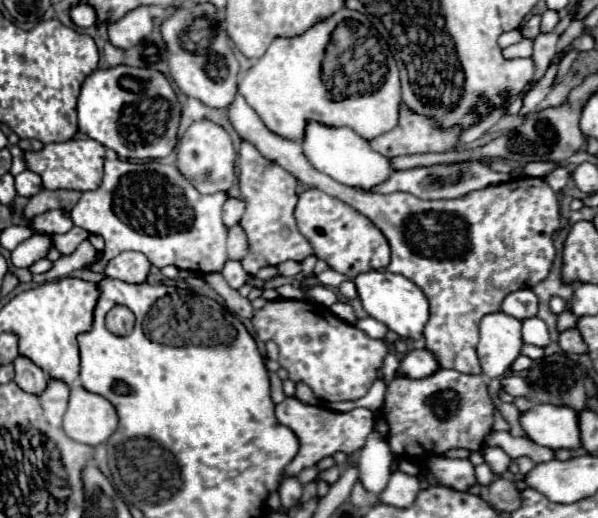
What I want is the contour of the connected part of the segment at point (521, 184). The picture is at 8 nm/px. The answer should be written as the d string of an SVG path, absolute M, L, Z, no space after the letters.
M237 96L227 112L239 136L253 142L267 160L277 162L307 186L347 202L385 234L393 252L387 270L415 282L429 300L425 350L437 358L441 368L481 374L475 354L481 318L497 312L507 294L545 280L555 260L553 234L561 220L551 186L543 178L523 176L453 200L421 200L407 192L371 194L319 174L303 158L301 142L271 132L243 96Z

